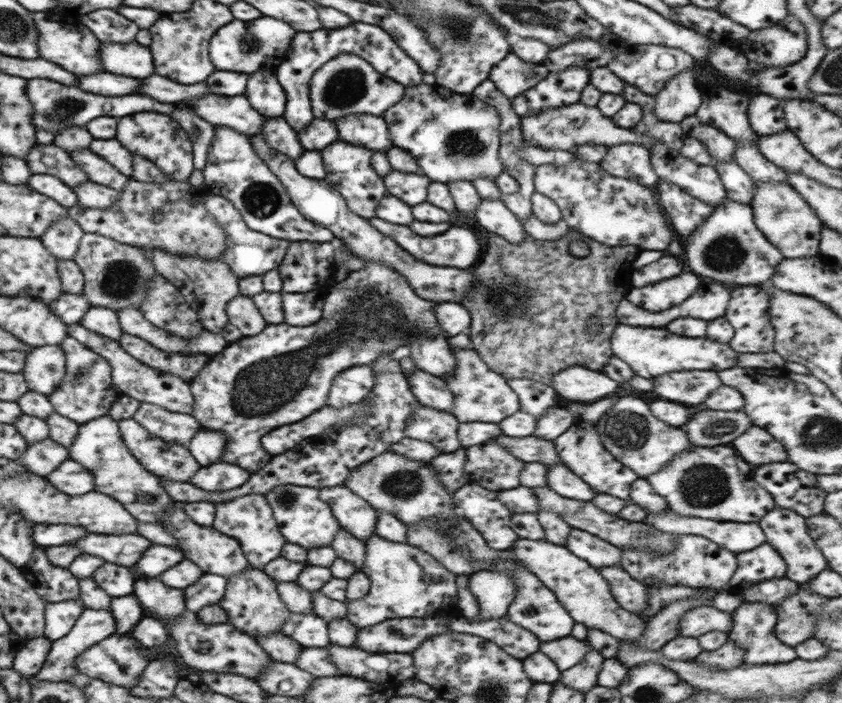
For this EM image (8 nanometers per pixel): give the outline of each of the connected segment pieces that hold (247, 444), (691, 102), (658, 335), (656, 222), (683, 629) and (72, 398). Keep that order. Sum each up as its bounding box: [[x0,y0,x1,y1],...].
[[189,260,441,474],[654,70,702,123],[610,324,736,378],[533,158,674,254],[678,607,733,639],[47,335,120,425]]

